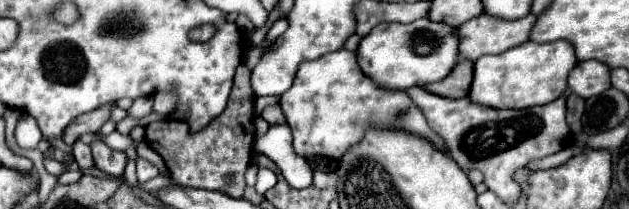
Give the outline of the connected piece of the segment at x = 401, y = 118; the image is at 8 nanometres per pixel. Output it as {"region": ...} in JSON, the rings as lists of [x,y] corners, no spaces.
{"region":[[[347,49],[325,53],[317,61],[307,61],[305,65],[301,65],[293,87],[281,95],[281,109],[293,131],[295,153],[301,157],[321,155],[341,159],[341,153],[345,153],[349,145],[361,141],[361,135],[371,125],[395,127],[417,133],[445,151],[445,143],[435,137],[421,109],[413,105],[409,95],[403,91],[389,91],[373,83],[359,69],[355,53]]]}

